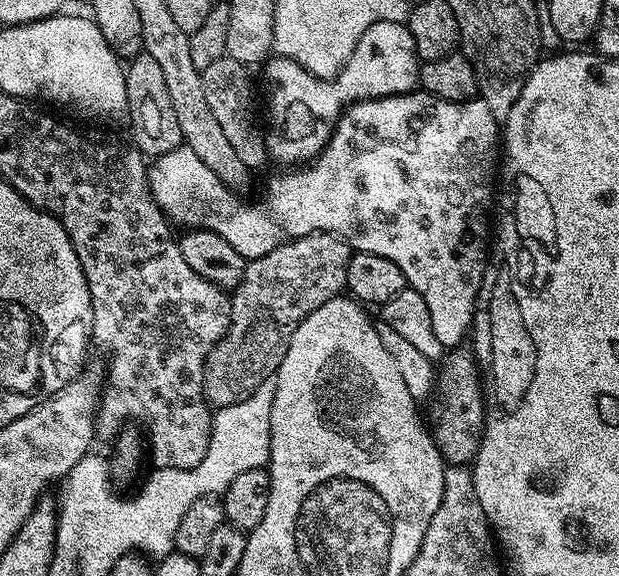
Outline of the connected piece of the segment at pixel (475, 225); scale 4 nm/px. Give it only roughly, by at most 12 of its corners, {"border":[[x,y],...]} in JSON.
{"border":[[423,90],[349,104],[247,204],[186,146],[148,186],[245,262],[311,232],[382,254],[463,345],[498,122]]}

